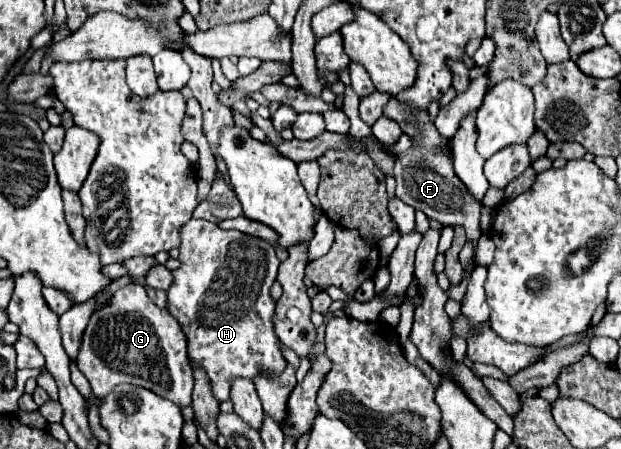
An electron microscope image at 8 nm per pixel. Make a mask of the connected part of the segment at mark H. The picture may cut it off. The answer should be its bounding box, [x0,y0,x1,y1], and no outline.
[168,218,286,402]

